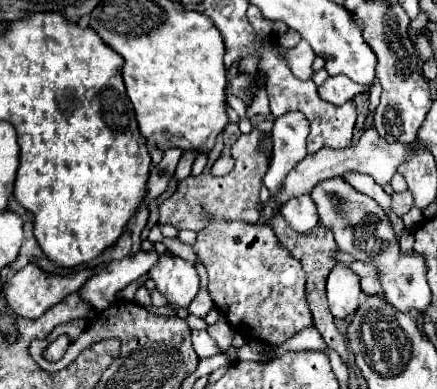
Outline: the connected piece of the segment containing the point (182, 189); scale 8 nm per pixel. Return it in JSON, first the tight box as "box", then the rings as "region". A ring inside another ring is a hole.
{"box":[159,130,269,232],"region":[[[253,130],[251,134],[241,134],[231,148],[231,156],[235,158],[235,168],[223,178],[215,178],[211,174],[211,166],[221,156],[221,150],[223,150],[223,144],[217,142],[215,150],[209,156],[205,172],[199,176],[183,178],[179,182],[177,192],[161,204],[159,224],[171,224],[179,230],[187,228],[193,232],[201,232],[201,228],[205,228],[205,220],[237,220],[237,222],[257,224],[261,216],[259,192],[263,186],[263,176],[269,168],[269,156],[261,156],[261,152],[257,152],[263,140],[265,140],[265,134],[259,130]]]}

